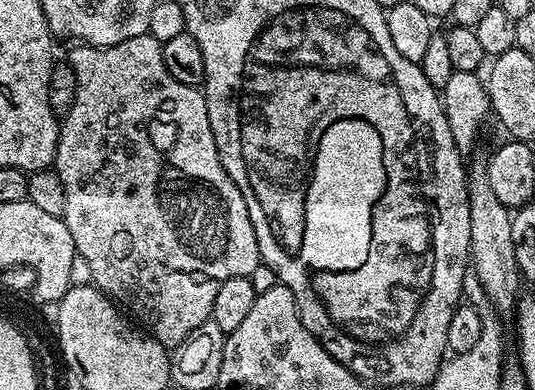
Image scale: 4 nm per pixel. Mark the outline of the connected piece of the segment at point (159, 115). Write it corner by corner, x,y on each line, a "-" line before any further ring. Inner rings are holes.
146,33
142,36
134,36
130,40
122,40
122,44
114,44
113,46
86,46
83,44
73,46
76,47
66,55
66,61
68,65
74,68
76,95
74,96
74,104
70,108
70,112
60,122
60,135
58,136
58,148
56,149
56,161
54,163
56,175
62,180
62,188
66,188
64,223
66,228
70,228
70,236
74,236
74,248
76,249
79,261
83,265
84,262
88,265
88,274
93,278
89,279
94,283
96,289
101,290
113,302
123,307
141,327
146,328
147,333
151,334
153,338
158,339
162,345
175,348
180,345
182,340
186,340
186,336
190,336
190,332
194,332
194,328
198,328
198,324
211,319
212,309
214,308
214,296
218,296
218,288
222,288
222,284
226,284
226,280
234,280
234,276
251,278
254,268
262,265
260,253
258,252
258,240
254,236
254,224
250,224
250,212
246,212
246,200
242,200
242,192
238,192
238,184
234,184
234,180
230,180
230,176
226,176
226,168
222,168
222,164
218,160
218,148
214,144
214,132
210,132
210,116
206,112
206,100
203,93
197,87
178,84
178,80
174,80
174,76
170,76
170,72
166,72
166,64
162,61
162,43
154,40
151,34

